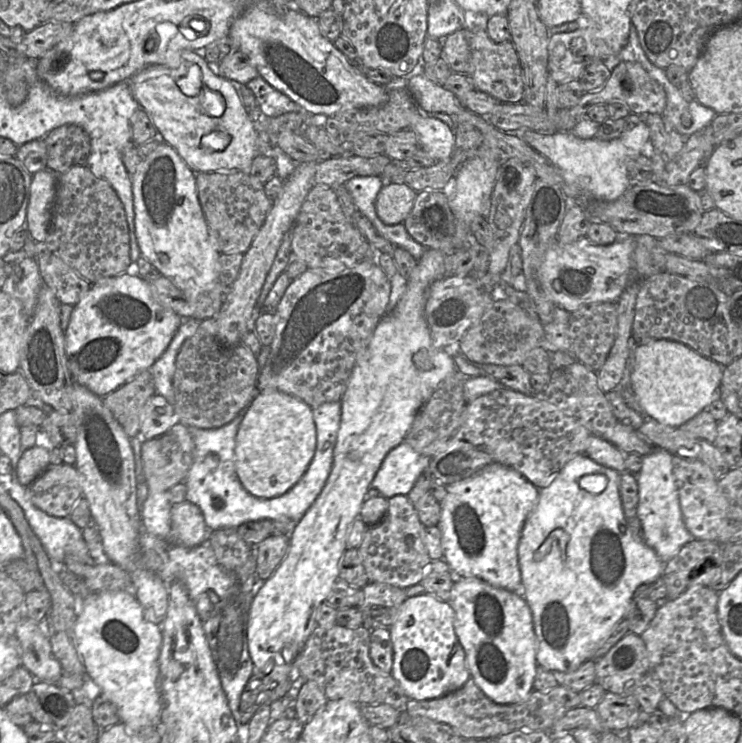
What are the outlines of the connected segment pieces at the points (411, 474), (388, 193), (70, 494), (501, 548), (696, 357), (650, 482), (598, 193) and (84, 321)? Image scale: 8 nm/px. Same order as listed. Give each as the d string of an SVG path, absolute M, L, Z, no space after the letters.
M404 440L387 454L371 483L371 488L377 489L380 496L387 499L396 495L408 496L419 477L429 469L430 459L417 453Z
M405 183L383 185L375 204L379 219L386 225L403 223L413 207L417 193Z
M74 465L49 466L28 486L32 503L54 517L69 517L82 496Z
M492 463L475 475L446 486L447 494L441 506L441 518L437 526L442 533L443 560L456 577L479 578L488 584L515 592L521 584L518 546L524 524L533 511L539 489L516 470L500 463Z
M667 339L637 341L633 348L632 390L646 415L667 426L679 427L702 410L707 409L712 401L721 399L722 374L723 367L720 364L677 341Z
M655 448L642 457L641 470L635 474L638 483L638 505L636 516L643 528L643 541L651 547L664 563L694 537L686 528L673 474L672 454L665 449Z
M643 118L637 119L618 138L610 141L581 139L571 132L543 134L526 130L522 133L522 139L531 148L563 172L563 178L568 185L579 185L595 198L604 201L619 198L631 186L628 162L642 154L642 149L649 140L649 127Z
M124 272L117 276L103 278L95 283L92 283L86 294L74 305L68 326L65 330L65 348L68 357L69 369L73 379L79 384L90 389L95 394L105 396L135 377L143 370L150 369L153 363L168 347L181 322L182 317L180 315L173 310L162 306L153 298L148 282L139 274Z

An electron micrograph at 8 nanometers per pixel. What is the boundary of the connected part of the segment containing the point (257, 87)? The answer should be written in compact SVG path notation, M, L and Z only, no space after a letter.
M260 75L250 80L246 85L254 93L263 115L277 117L288 112L304 110L287 95L272 87Z

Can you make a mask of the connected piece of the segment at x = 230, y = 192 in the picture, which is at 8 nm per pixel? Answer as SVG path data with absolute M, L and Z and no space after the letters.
M242 171L198 173L196 184L202 210L219 252L245 254L272 206L265 194L264 184Z

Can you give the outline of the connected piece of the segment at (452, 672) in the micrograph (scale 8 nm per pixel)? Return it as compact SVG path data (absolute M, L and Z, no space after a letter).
M425 593L408 597L389 630L393 645L390 674L409 699L439 698L461 688L471 678L465 651L455 633L455 613L449 601Z

